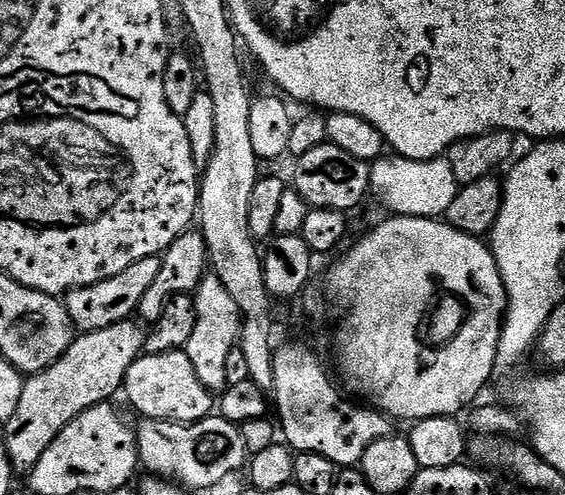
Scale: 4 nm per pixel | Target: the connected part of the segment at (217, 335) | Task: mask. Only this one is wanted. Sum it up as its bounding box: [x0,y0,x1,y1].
[185,272,241,392]

